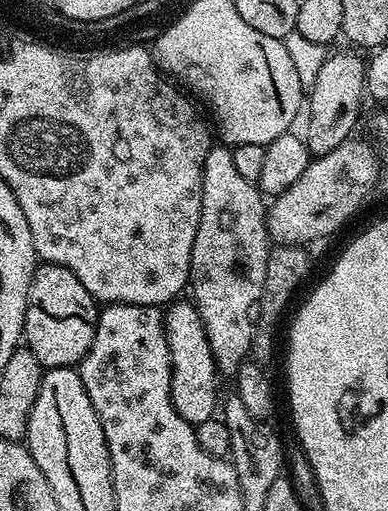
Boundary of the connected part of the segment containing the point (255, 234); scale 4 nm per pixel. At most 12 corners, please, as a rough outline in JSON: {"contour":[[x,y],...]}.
{"contour":[[231,149],[204,158],[188,292],[214,365],[251,355],[268,204]]}

